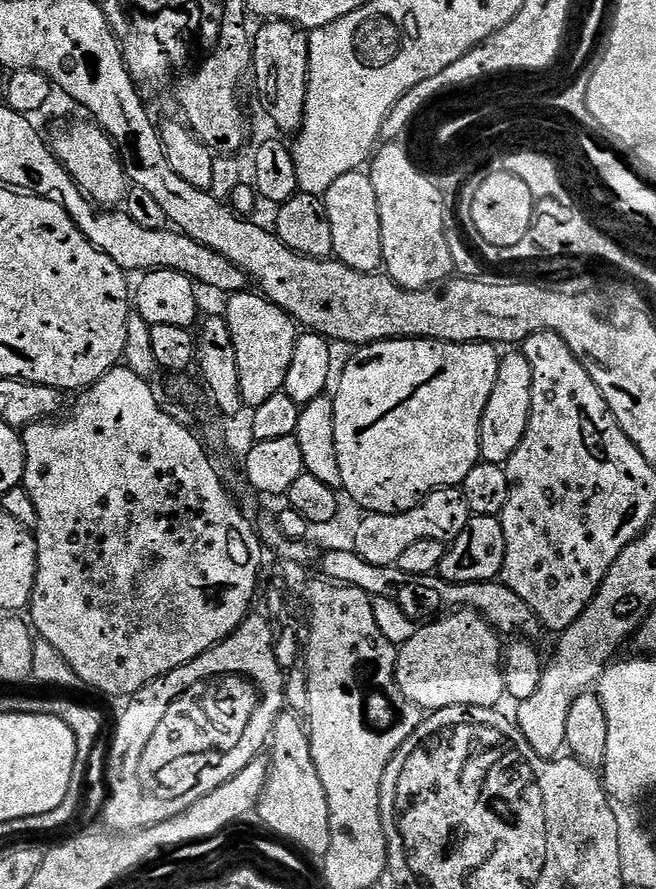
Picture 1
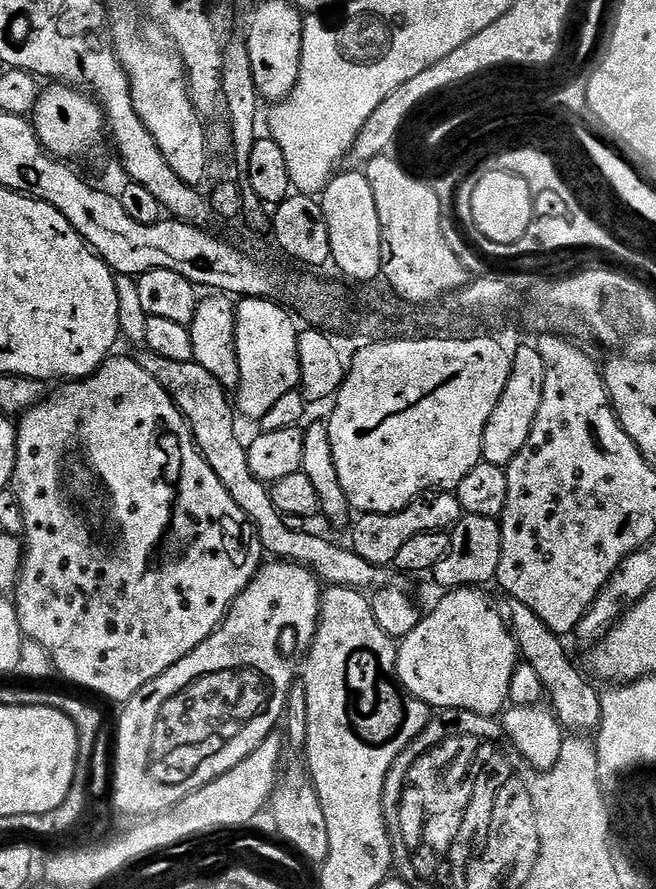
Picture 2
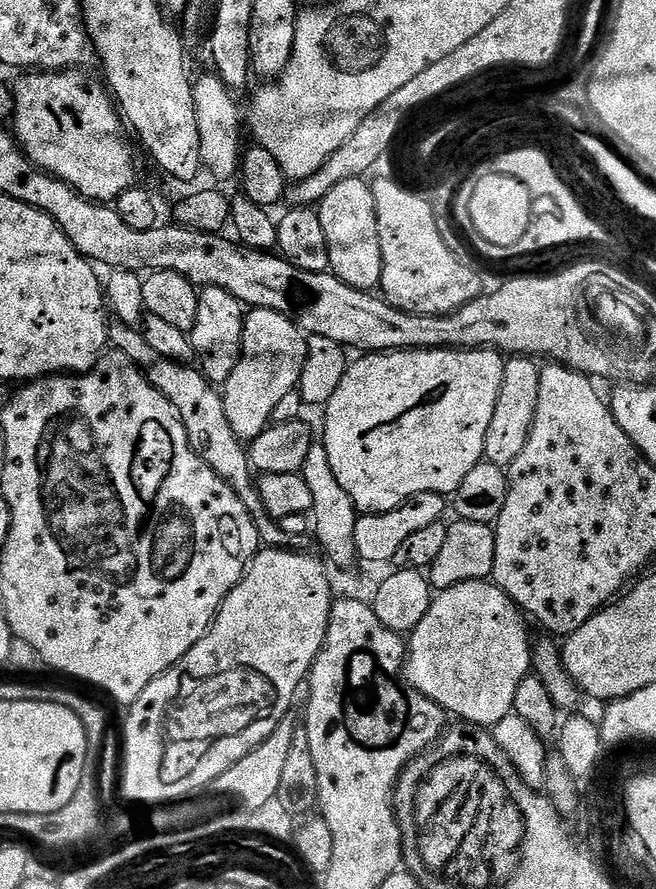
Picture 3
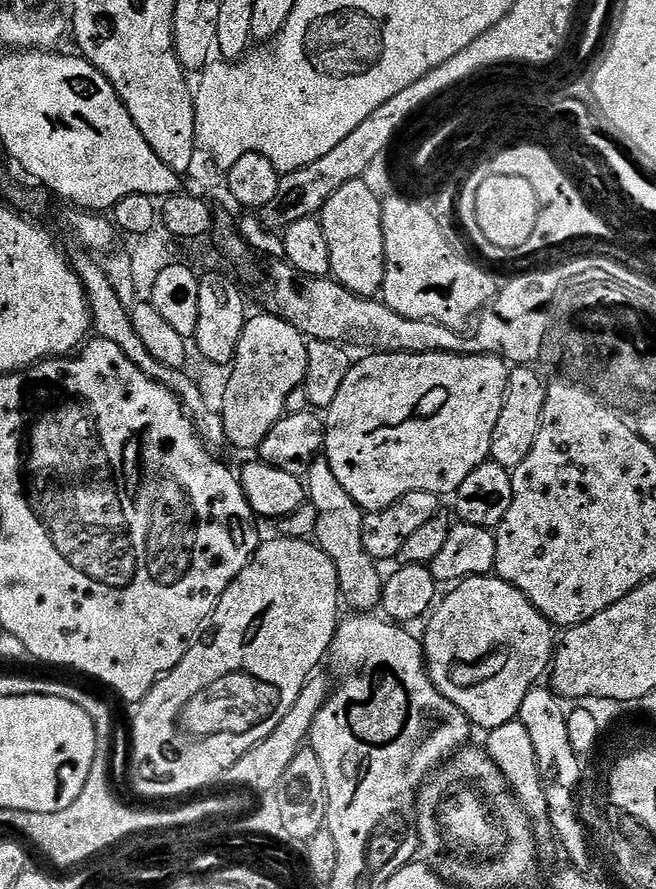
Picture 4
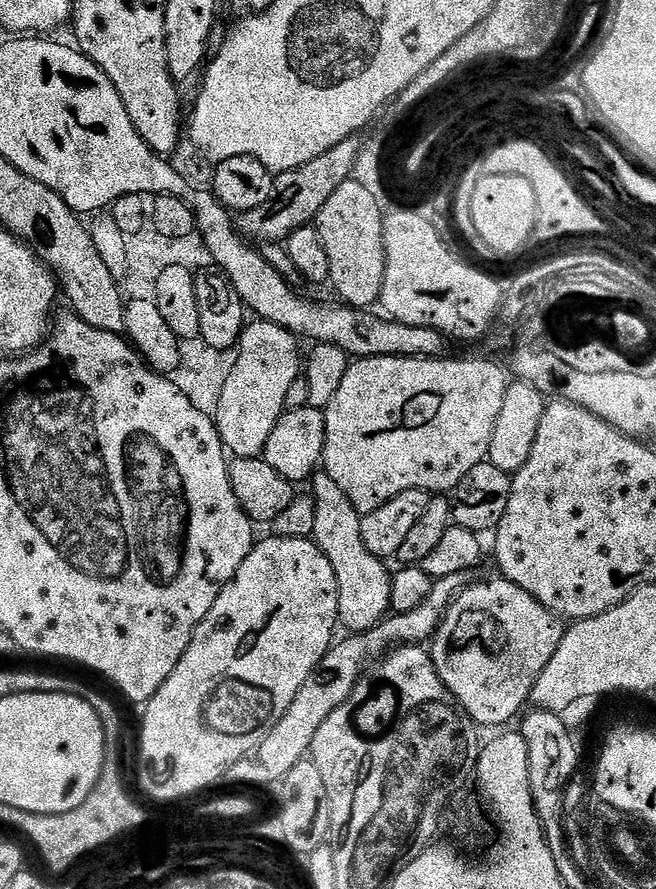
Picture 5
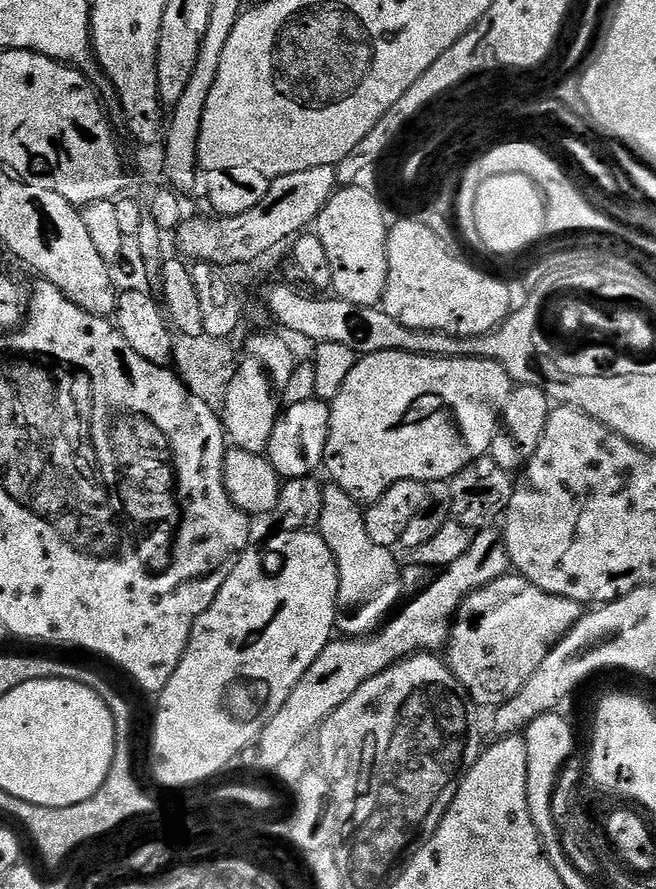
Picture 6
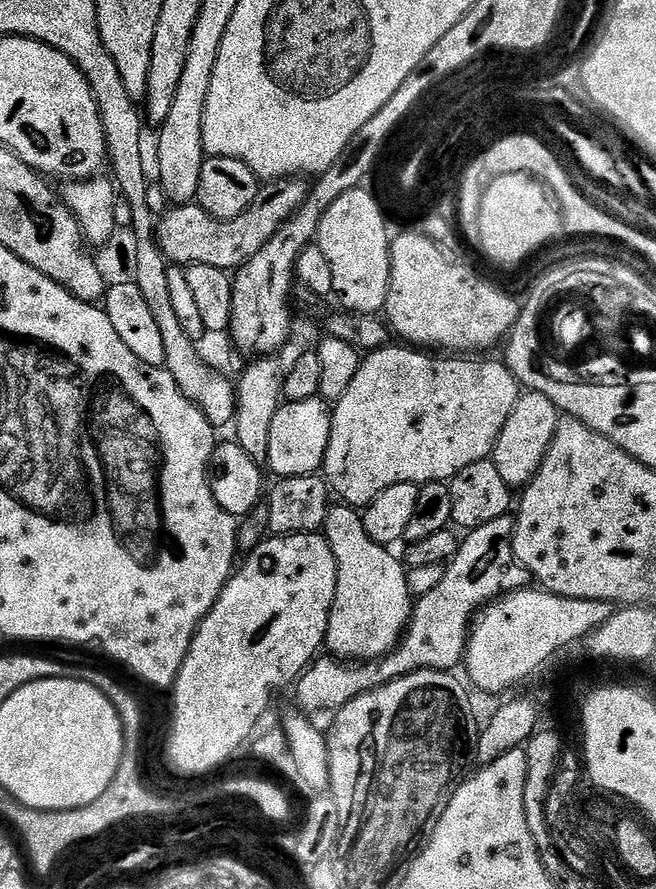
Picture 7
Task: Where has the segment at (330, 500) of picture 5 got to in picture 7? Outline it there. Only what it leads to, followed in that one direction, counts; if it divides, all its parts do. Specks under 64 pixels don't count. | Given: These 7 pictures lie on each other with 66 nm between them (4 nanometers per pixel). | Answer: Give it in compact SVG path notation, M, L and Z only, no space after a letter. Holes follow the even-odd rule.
M329 507L322 529L338 566L338 586L328 619L326 648L340 658L376 662L399 644L412 618L414 597L408 591L405 565L399 559L396 561L385 545L368 537L364 517L357 509L339 507Z

